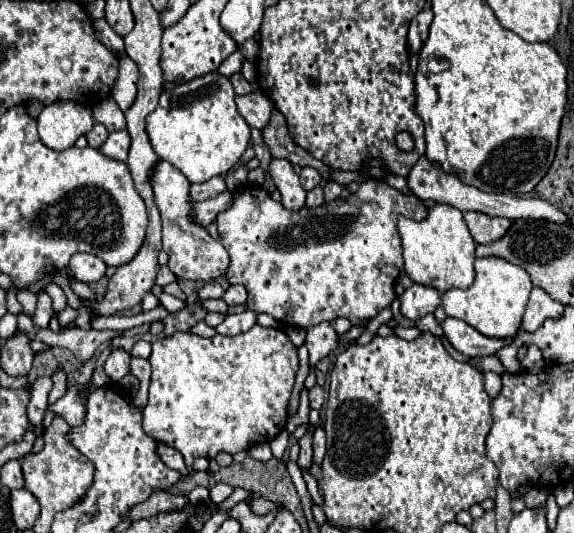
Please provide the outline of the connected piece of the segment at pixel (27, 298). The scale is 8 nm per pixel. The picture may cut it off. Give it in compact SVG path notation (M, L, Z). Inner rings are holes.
M18 290L16 296L18 296L18 302L20 302L22 308L24 308L24 314L32 316L34 310L36 310L36 294L32 294L32 292L28 292L28 290Z

